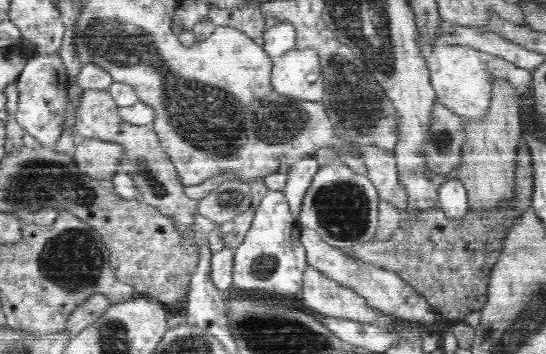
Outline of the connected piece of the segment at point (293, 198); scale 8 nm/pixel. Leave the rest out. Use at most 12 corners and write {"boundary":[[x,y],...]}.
{"boundary":[[314,155],[288,165],[286,186],[293,216],[319,170]]}

